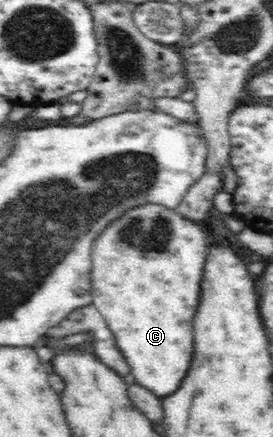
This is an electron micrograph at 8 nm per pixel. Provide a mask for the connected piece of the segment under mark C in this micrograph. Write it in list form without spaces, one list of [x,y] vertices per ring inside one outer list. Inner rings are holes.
[[[150,202],[150,205],[144,203],[134,209],[128,208],[114,229],[98,233],[98,241],[94,241],[90,253],[92,304],[116,335],[118,347],[128,359],[135,381],[161,398],[180,387],[190,367],[194,339],[192,315],[198,303],[198,285],[206,248],[206,233],[200,222],[196,224],[196,221],[182,216],[177,208],[162,209],[162,204]]]

